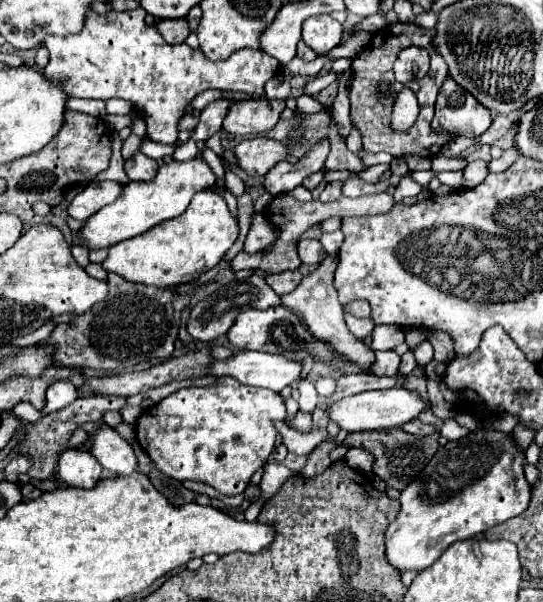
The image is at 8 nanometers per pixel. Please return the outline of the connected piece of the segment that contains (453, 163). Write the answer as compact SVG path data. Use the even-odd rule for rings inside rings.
M439 153L431 158L431 164L431 169L434 172L458 171L467 166L467 160L465 158L447 158L442 153Z

